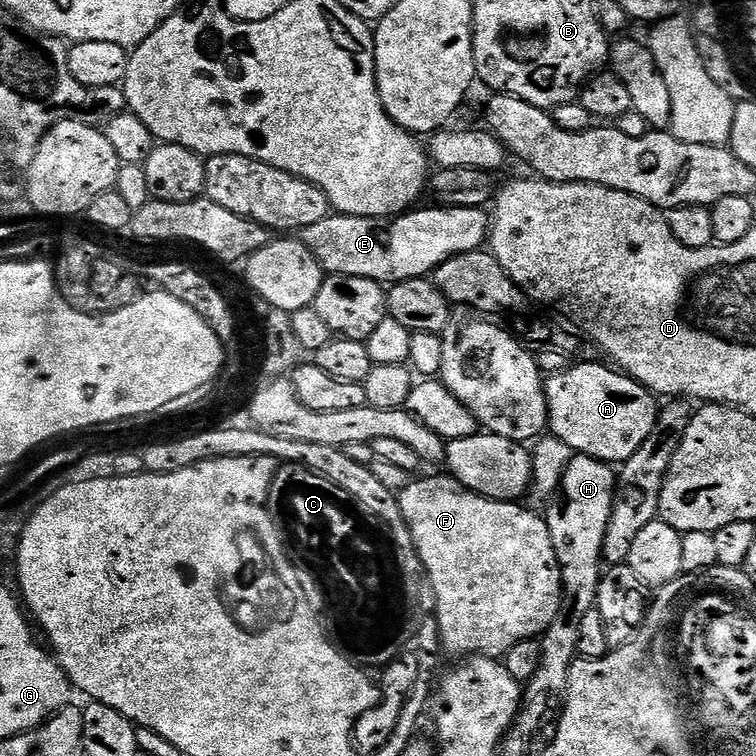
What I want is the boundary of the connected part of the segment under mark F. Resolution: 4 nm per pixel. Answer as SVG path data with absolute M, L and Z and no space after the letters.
M451 475L428 476L425 480L416 480L420 478L409 479L403 488L399 489L398 497L402 518L409 524L410 534L413 536L413 544L416 547L416 553L423 564L423 571L426 573L426 580L432 585L435 596L435 627L440 632L440 640L444 643L444 648L456 658L467 658L469 656L491 656L493 658L507 657L508 652L518 642L527 640L536 640L544 635L544 632L554 622L555 616L560 609L560 601L564 594L564 583L560 573L560 563L555 556L554 544L551 541L548 523L543 515L531 512L520 502L509 502L506 500L491 500L485 496L480 496L476 492L471 492L464 488Z

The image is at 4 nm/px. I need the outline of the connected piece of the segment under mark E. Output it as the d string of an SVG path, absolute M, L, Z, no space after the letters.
M417 207L415 210L402 212L399 216L329 214L326 218L322 218L322 222L314 222L314 226L299 229L298 239L300 243L307 246L310 254L314 254L314 258L328 276L370 278L385 286L407 280L428 278L435 273L438 266L442 266L442 262L446 262L458 254L481 251L490 236L490 216L484 208L431 207Z

